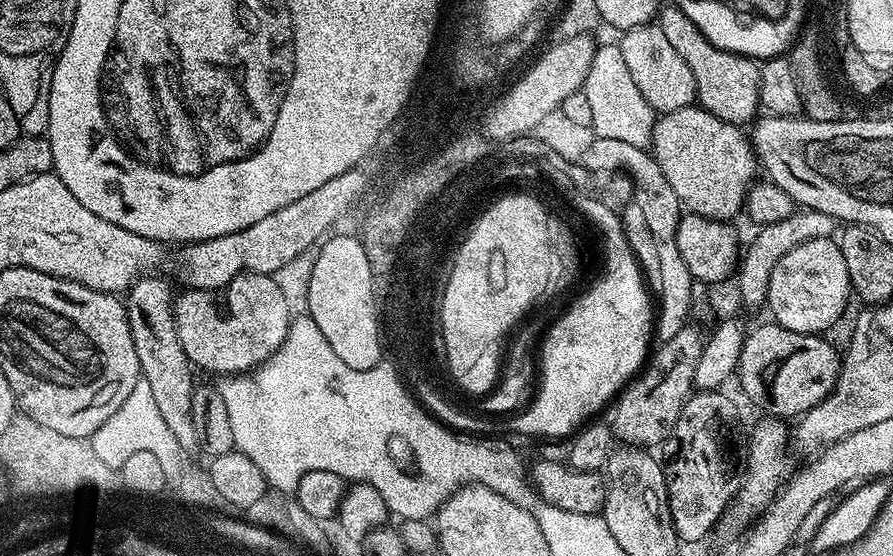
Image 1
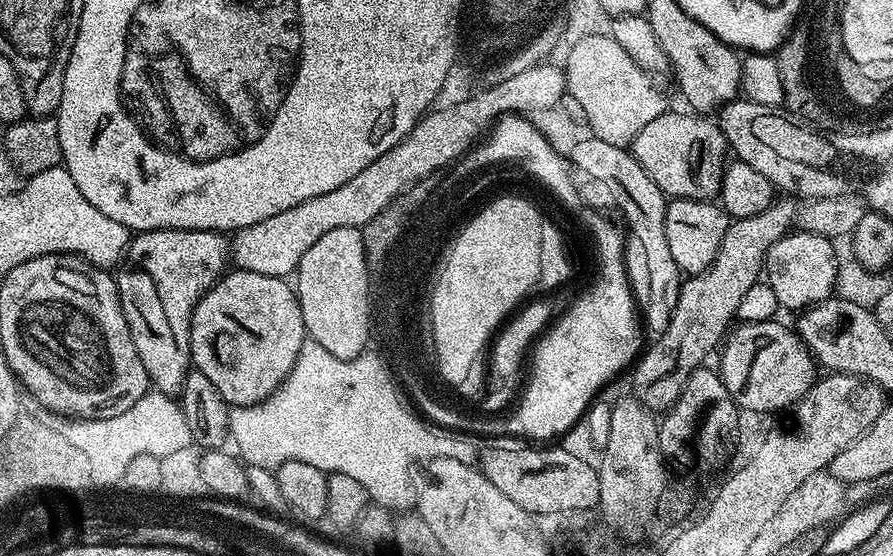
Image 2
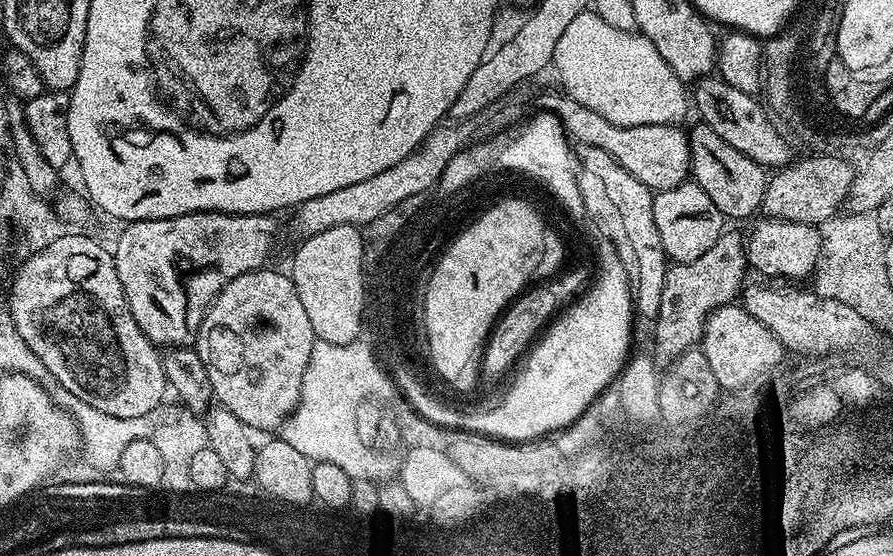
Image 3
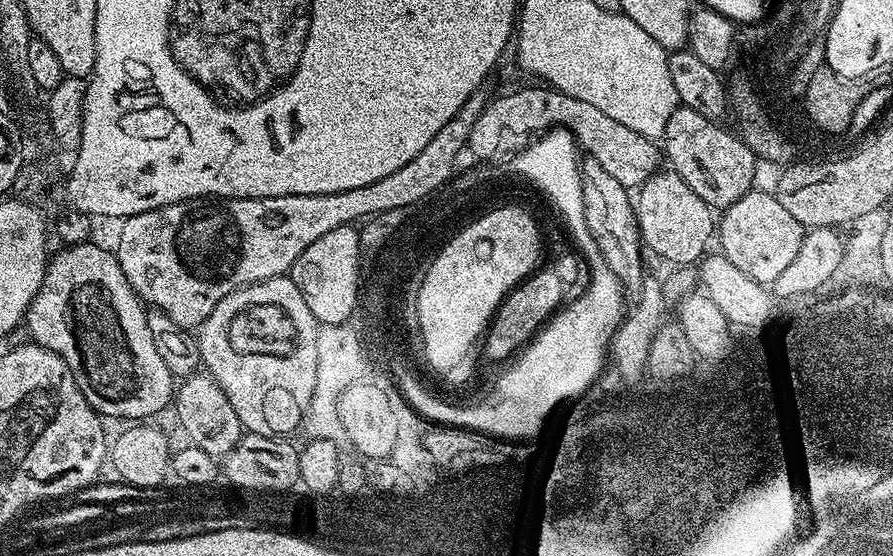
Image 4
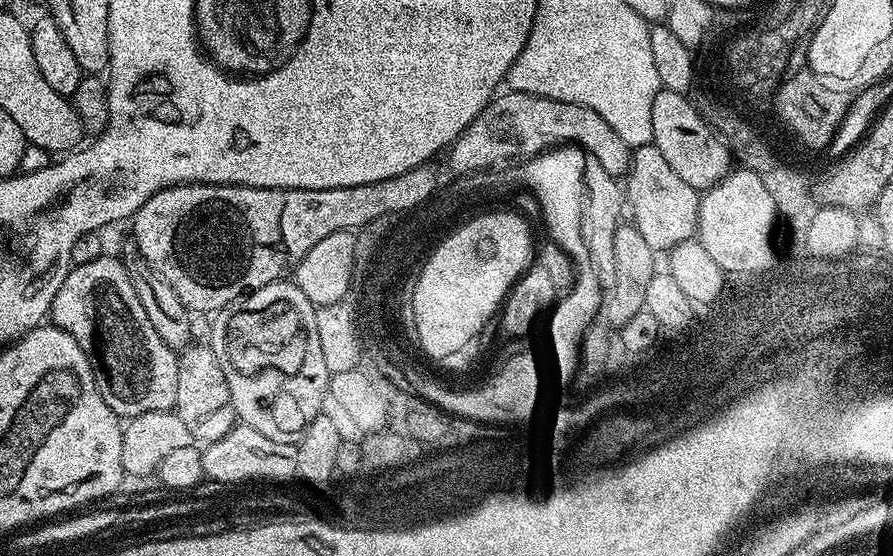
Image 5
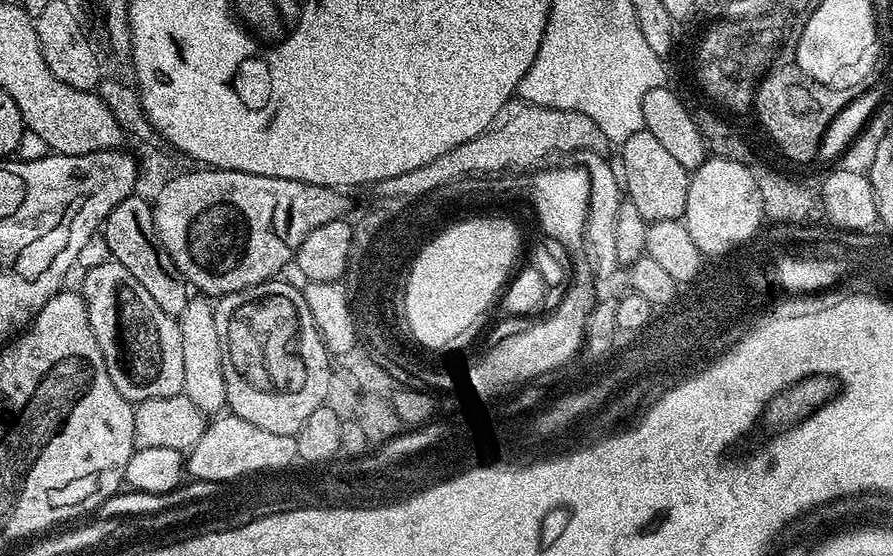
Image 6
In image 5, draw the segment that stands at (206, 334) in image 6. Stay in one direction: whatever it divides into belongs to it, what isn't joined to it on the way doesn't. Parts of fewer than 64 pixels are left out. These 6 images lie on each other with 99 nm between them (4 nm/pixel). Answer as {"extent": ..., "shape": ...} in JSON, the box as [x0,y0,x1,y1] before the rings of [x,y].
{"extent":[174,343,238,445],"shape":[[[189,343],[178,356],[178,398],[174,411],[182,426],[190,430],[193,441],[205,445],[225,436],[238,421],[230,398],[230,386],[226,386],[226,374],[222,374],[214,350],[207,343],[196,343]]]}

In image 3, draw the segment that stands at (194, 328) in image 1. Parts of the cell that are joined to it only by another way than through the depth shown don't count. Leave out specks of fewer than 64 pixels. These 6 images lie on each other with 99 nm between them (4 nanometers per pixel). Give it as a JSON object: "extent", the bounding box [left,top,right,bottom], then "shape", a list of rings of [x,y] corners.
{"extent":[194,266,316,433],"shape":[[[265,266],[247,272],[230,282],[212,301],[194,345],[210,374],[215,403],[230,410],[234,418],[246,422],[257,433],[279,429],[296,409],[302,394],[302,378],[310,362],[310,350],[316,345],[316,335],[310,326],[310,318],[298,298],[298,290],[292,284],[291,275],[271,272]]]}

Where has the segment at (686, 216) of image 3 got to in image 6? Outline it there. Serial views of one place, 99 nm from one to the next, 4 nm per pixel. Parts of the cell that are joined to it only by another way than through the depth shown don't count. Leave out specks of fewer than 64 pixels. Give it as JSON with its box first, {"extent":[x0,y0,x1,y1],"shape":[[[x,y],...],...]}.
{"extent":[622,130,689,222],"shape":[[[643,130],[625,140],[622,145],[624,151],[624,172],[622,168],[622,180],[626,185],[626,196],[638,206],[642,218],[651,222],[653,220],[680,220],[686,210],[686,194],[688,193],[689,169],[682,166],[672,155],[662,147],[662,142],[654,138],[654,134]]]}

